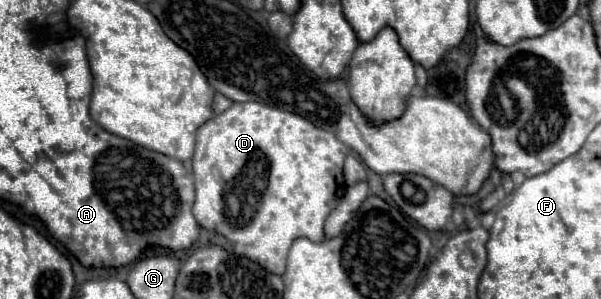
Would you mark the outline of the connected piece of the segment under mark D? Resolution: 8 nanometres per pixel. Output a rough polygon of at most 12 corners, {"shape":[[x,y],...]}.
{"shape":[[260,102],[196,132],[194,218],[284,274],[344,196],[334,134]]}

